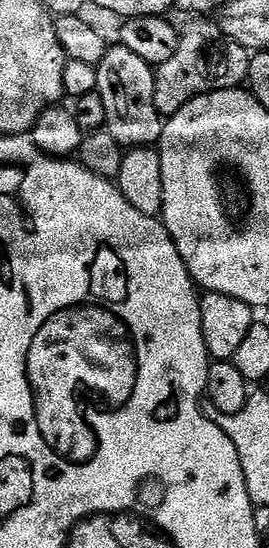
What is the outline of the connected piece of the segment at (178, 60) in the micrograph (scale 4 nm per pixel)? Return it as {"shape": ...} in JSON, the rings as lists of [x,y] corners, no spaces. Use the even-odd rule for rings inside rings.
{"shape":[[[197,32],[180,34],[177,53],[155,68],[155,100],[160,115],[173,116],[199,95],[207,95],[210,91],[233,91],[247,83],[252,52],[230,41],[224,44],[220,51],[210,55],[206,41]]]}

